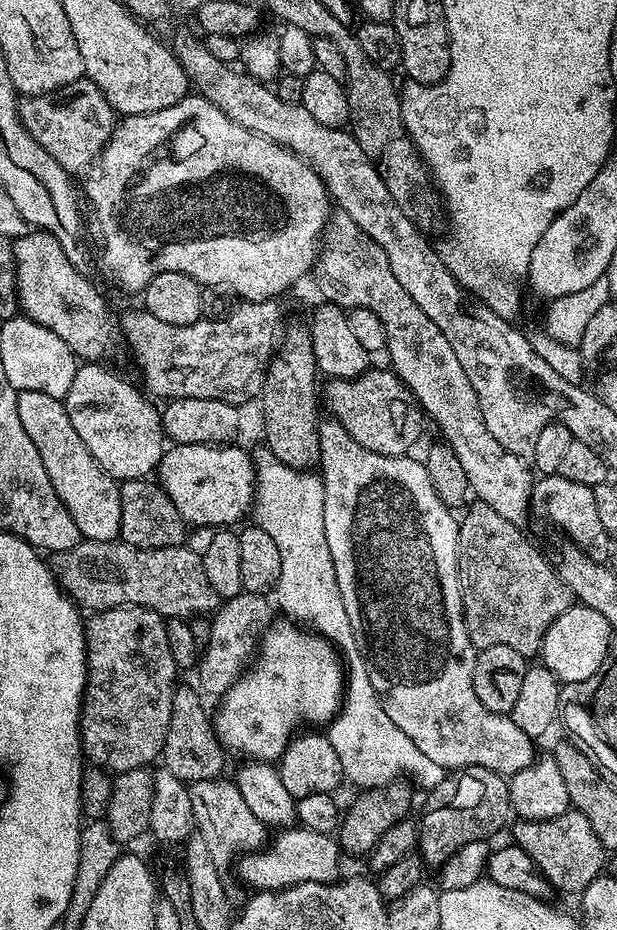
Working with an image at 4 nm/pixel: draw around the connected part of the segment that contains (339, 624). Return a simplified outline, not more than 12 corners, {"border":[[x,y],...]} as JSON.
{"border":[[255,453],[251,515],[282,554],[274,600],[346,669],[326,735],[357,789],[446,769],[394,722],[338,594],[324,481]]}

